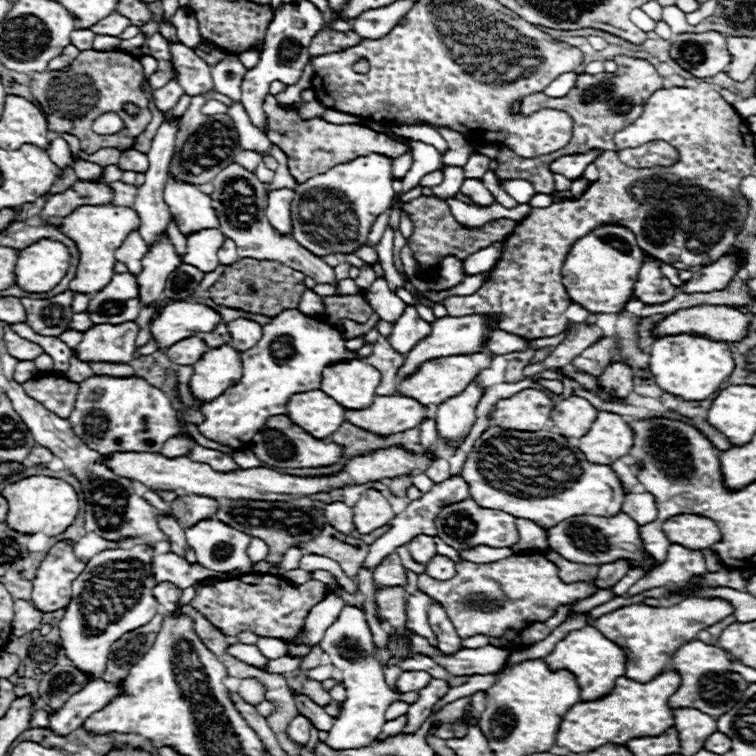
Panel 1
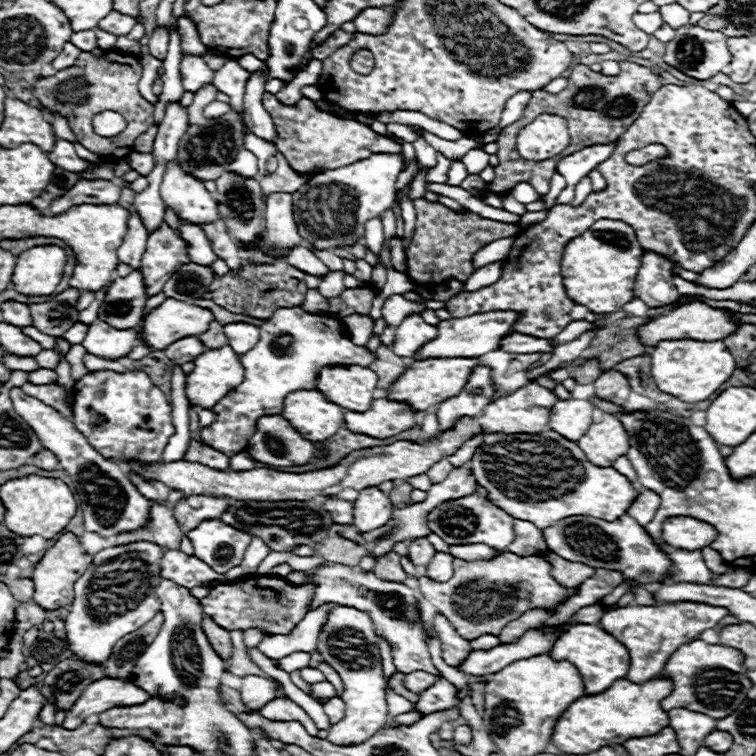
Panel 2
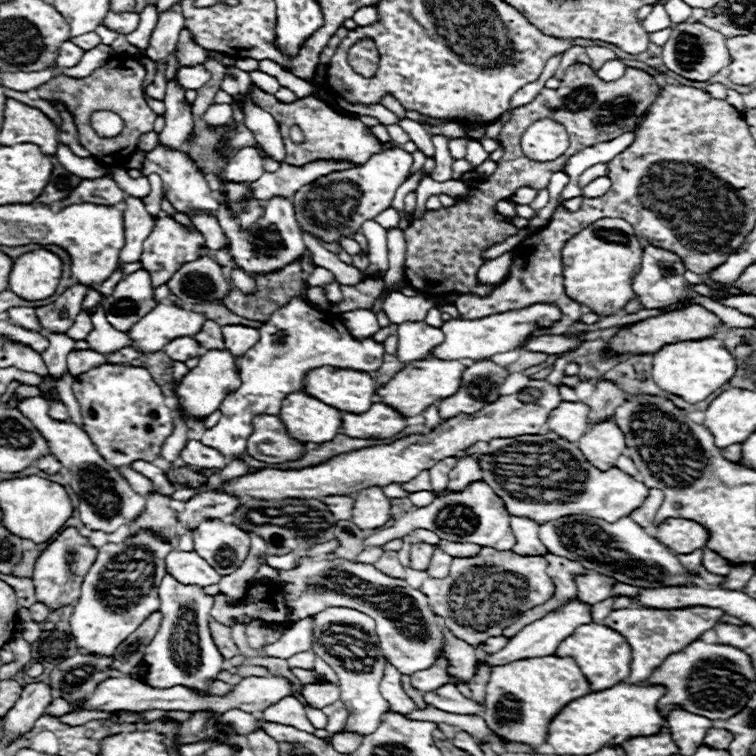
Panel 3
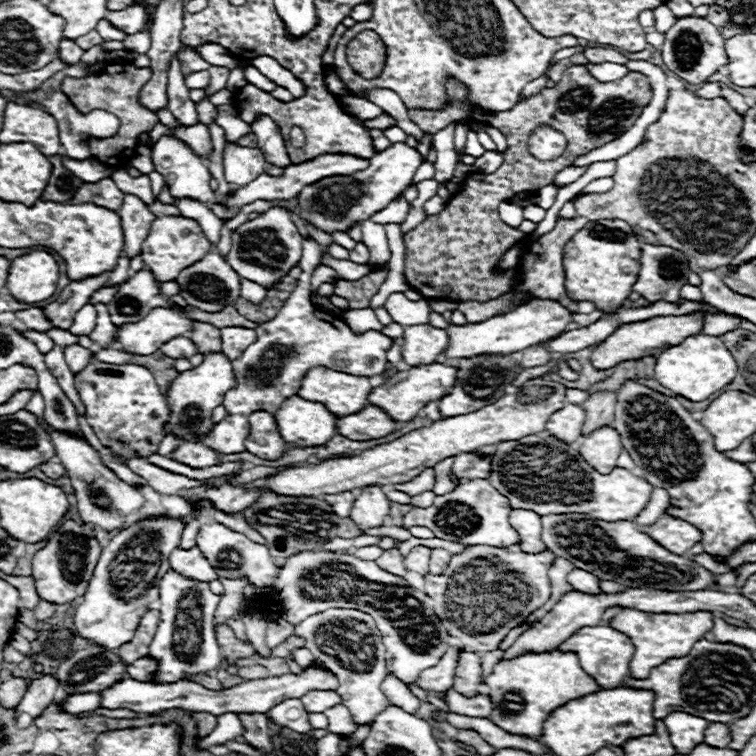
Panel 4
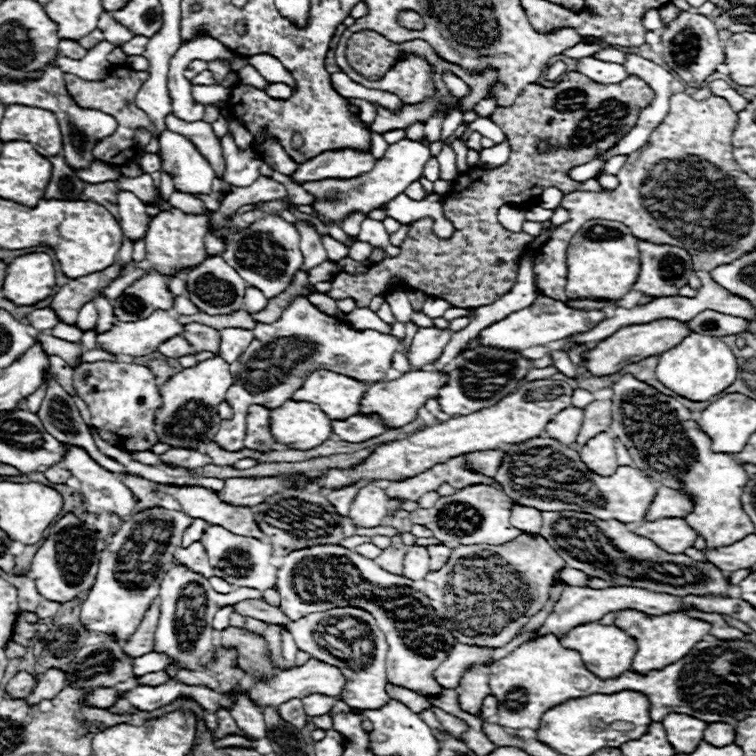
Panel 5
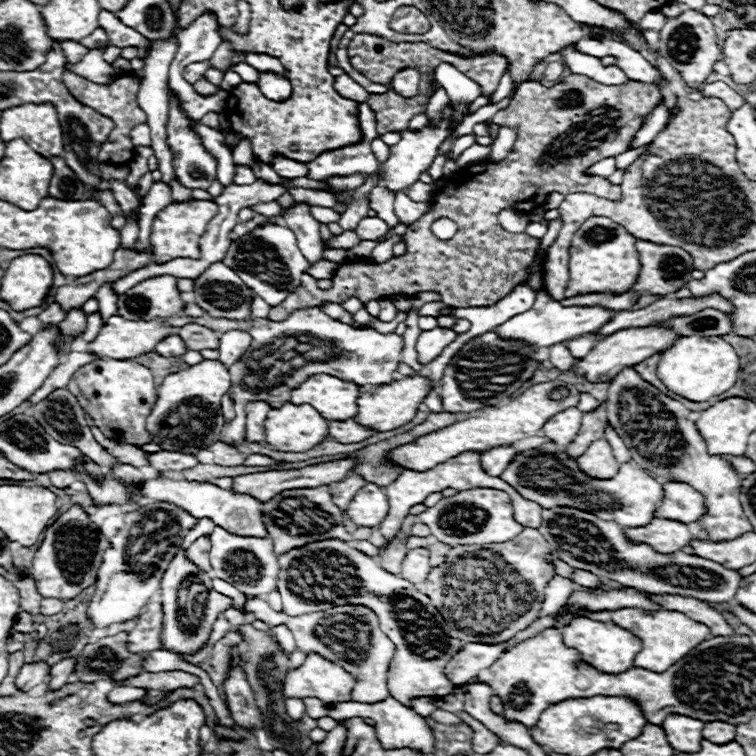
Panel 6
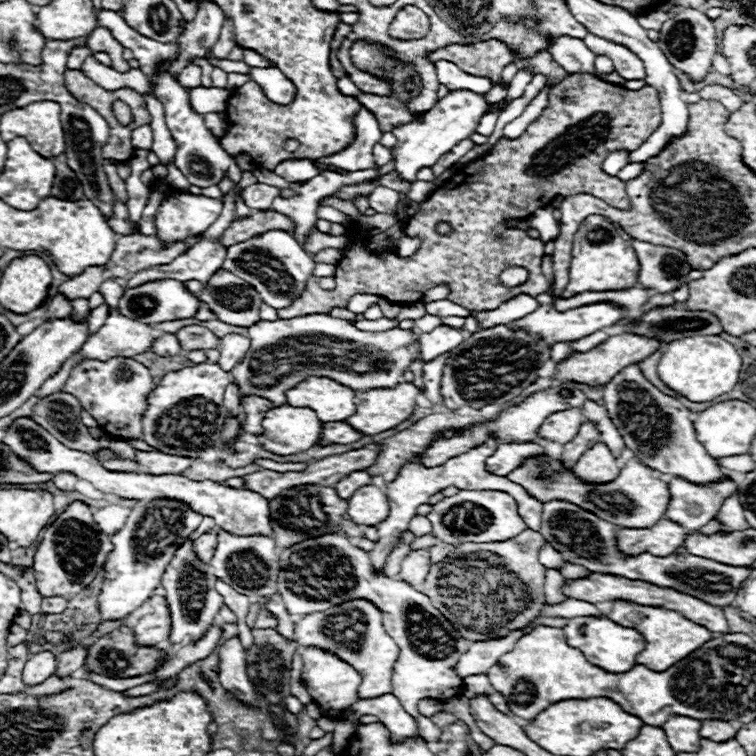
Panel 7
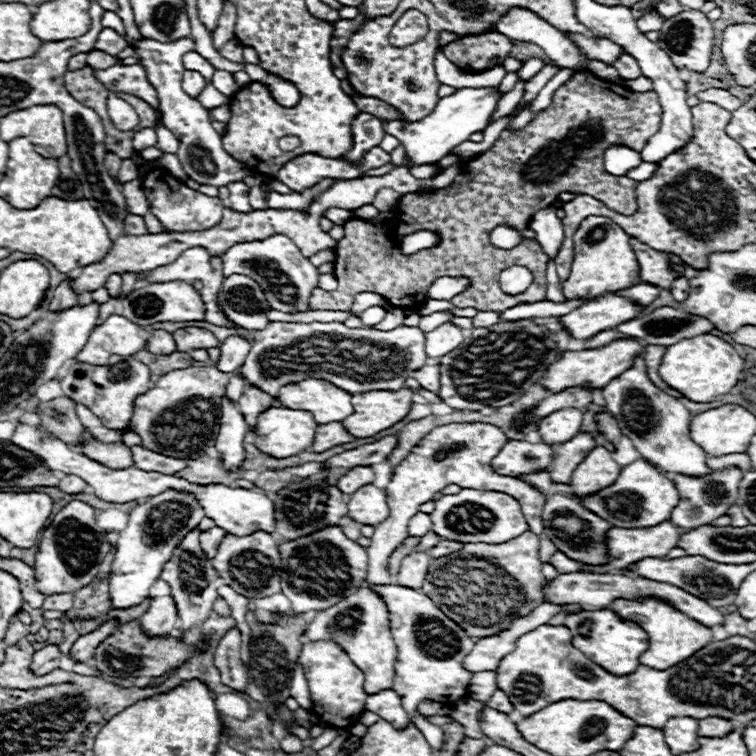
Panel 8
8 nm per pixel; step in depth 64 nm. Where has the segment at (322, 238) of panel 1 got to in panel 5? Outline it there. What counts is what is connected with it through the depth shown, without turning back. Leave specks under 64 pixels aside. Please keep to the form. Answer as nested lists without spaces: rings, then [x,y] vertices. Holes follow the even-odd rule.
[[[404,138],[392,144],[384,154],[384,158],[376,160],[376,168],[364,176],[348,178],[348,180],[340,180],[340,178],[316,180],[316,182],[302,182],[302,184],[308,192],[312,192],[318,198],[314,208],[322,216],[330,218],[330,224],[338,224],[352,210],[370,212],[370,210],[376,210],[382,202],[390,202],[392,198],[396,198],[400,192],[404,192],[412,182],[416,182],[422,176],[422,170],[430,158],[432,158],[430,142]]]

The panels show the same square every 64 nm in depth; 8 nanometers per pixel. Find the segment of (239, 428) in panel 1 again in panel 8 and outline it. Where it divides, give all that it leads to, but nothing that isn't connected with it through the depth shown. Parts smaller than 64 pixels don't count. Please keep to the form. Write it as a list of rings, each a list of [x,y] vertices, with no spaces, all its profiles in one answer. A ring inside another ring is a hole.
[[[270,322],[268,324],[268,328],[264,328],[264,330],[256,330],[256,336],[254,336],[254,340],[252,340],[252,350],[250,350],[250,354],[248,354],[248,360],[244,362],[244,368],[240,368],[240,372],[238,374],[242,374],[250,384],[256,384],[258,388],[264,388],[268,394],[272,394],[272,396],[276,396],[276,392],[284,386],[284,384],[290,384],[292,380],[306,380],[308,376],[320,376],[320,378],[324,378],[324,380],[328,380],[328,382],[332,382],[332,384],[336,384],[338,388],[344,388],[346,392],[370,392],[370,390],[374,390],[374,388],[384,388],[384,390],[392,390],[392,392],[396,392],[396,390],[400,390],[400,388],[404,388],[404,382],[406,382],[406,378],[412,374],[412,372],[416,372],[416,370],[420,370],[422,366],[426,366],[426,362],[428,362],[428,356],[426,356],[426,334],[418,328],[418,326],[398,326],[398,328],[394,328],[394,330],[374,330],[374,328],[346,328],[342,322],[310,322],[310,324],[304,324],[304,322]]]

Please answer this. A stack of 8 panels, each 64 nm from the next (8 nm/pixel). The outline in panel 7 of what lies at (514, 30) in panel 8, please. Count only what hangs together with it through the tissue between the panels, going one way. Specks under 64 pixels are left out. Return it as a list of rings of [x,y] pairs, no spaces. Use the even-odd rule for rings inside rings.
[[[560,36],[548,44],[548,52],[552,54],[554,62],[558,62],[568,74],[588,72],[588,74],[596,76],[596,72],[594,72],[596,54],[590,52],[580,38]]]

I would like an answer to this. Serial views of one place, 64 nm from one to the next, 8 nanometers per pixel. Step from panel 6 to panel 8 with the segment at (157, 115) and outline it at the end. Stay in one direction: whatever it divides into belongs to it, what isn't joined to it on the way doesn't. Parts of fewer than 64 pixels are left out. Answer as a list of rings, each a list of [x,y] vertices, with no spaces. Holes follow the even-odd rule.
[[[156,126],[156,134],[158,134],[158,142],[156,142],[156,148],[160,148],[162,152],[172,152],[176,154],[178,152],[178,138],[164,126]]]

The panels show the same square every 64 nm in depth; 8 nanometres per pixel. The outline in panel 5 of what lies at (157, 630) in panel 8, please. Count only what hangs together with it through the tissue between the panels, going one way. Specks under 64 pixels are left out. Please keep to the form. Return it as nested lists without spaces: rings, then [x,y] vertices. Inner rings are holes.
[[[152,604],[140,626],[136,628],[136,632],[124,642],[124,652],[132,658],[138,658],[138,656],[144,656],[148,652],[154,650],[154,634],[156,634],[156,628],[158,628],[158,618],[160,618],[160,608],[156,604]]]

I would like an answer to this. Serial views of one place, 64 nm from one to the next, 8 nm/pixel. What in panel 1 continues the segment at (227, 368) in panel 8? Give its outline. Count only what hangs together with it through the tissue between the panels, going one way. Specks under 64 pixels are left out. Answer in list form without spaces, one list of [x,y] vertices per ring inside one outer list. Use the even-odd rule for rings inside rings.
[[[244,318],[228,322],[226,328],[228,328],[230,338],[232,338],[230,344],[238,352],[244,352],[244,350],[252,348],[260,340],[260,336],[262,336],[262,326],[256,324],[256,322],[252,322],[252,320],[244,320]]]

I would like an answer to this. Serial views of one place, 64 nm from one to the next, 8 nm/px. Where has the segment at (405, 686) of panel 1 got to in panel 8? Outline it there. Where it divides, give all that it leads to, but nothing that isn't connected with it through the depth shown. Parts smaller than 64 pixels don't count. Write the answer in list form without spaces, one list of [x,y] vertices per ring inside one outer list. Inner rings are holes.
[[[540,604],[536,610],[532,610],[528,616],[512,620],[510,628],[494,634],[480,638],[474,646],[474,650],[464,658],[464,666],[470,668],[470,672],[482,672],[482,670],[496,670],[500,660],[516,648],[518,638],[524,632],[530,632],[532,628],[538,628],[540,624],[546,624],[558,610],[568,608],[570,614],[576,610],[582,610],[582,606],[552,606],[552,604]]]

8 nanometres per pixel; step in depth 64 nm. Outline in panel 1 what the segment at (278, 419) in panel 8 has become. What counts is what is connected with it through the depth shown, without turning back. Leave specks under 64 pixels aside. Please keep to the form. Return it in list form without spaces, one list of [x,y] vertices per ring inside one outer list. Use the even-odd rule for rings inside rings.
[[[308,390],[290,396],[288,418],[312,438],[324,440],[346,422],[346,408],[336,404],[322,390]]]

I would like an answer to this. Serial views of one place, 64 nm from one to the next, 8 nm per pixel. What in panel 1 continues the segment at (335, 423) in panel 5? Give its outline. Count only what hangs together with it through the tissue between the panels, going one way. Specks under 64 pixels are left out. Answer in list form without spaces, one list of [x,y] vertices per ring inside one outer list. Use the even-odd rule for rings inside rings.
[[[376,396],[370,408],[364,412],[346,412],[346,420],[366,432],[378,436],[390,436],[416,428],[426,418],[426,406],[408,400],[406,396]]]

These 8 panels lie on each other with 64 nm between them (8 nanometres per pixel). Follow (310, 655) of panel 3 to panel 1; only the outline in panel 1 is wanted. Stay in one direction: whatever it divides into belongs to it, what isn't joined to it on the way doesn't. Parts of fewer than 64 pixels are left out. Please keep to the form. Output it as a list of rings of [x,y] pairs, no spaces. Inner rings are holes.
[[[282,656],[276,660],[270,660],[268,664],[268,672],[276,672],[276,674],[290,674],[292,670],[296,670],[300,666],[302,658],[300,656]]]

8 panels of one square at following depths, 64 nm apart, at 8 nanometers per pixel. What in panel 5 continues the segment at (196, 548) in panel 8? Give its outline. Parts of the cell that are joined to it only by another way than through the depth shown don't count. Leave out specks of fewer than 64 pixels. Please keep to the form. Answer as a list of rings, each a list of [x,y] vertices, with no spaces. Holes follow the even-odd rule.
[[[174,562],[172,568],[164,574],[164,580],[160,584],[160,622],[154,638],[154,650],[180,660],[182,666],[188,670],[198,670],[200,658],[208,650],[214,650],[214,628],[212,628],[214,614],[224,606],[234,606],[240,600],[260,596],[262,596],[260,592],[250,588],[236,588],[230,594],[218,594],[212,590],[208,578]]]

